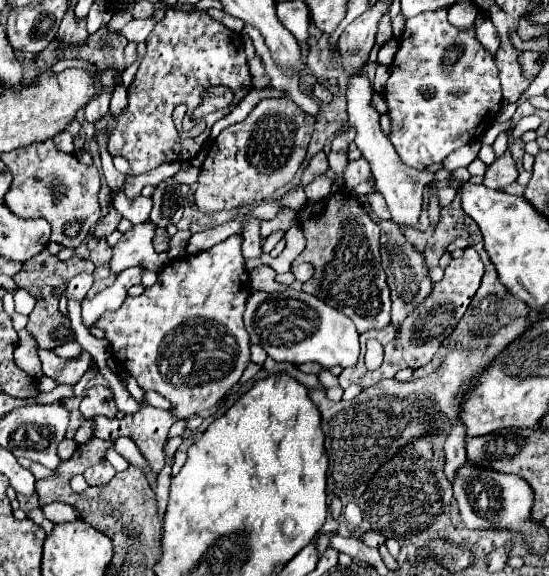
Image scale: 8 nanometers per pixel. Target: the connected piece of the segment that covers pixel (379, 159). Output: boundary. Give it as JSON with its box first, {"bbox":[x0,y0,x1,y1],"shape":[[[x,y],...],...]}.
{"bbox":[347,73,435,227],"shape":[[[361,73],[349,77],[349,89],[347,89],[347,113],[349,113],[349,125],[355,127],[357,137],[355,143],[363,151],[363,157],[369,161],[373,177],[375,177],[375,189],[385,197],[389,211],[393,215],[395,223],[405,223],[413,227],[417,223],[421,213],[421,193],[427,183],[434,181],[435,175],[431,171],[413,171],[405,163],[401,163],[401,157],[397,155],[395,147],[389,143],[387,135],[379,127],[379,113],[371,107],[373,89],[369,85],[369,79]]]}

